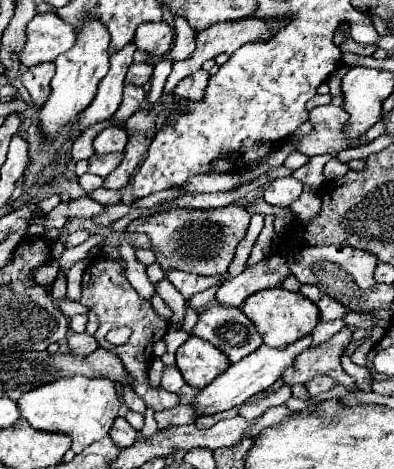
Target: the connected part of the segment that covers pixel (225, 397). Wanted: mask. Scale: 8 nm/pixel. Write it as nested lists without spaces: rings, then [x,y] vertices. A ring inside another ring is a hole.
[[[312,334],[302,336],[300,340],[296,340],[294,344],[288,344],[286,348],[270,348],[266,344],[262,344],[262,348],[258,348],[256,352],[252,352],[250,356],[242,358],[236,364],[230,364],[230,368],[226,372],[222,372],[218,378],[214,378],[192,402],[198,408],[198,414],[216,414],[222,410],[228,410],[232,406],[244,404],[250,396],[258,394],[260,390],[266,390],[268,386],[272,386],[286,368],[290,368],[296,360],[298,354],[302,354],[308,346],[312,344]]]

